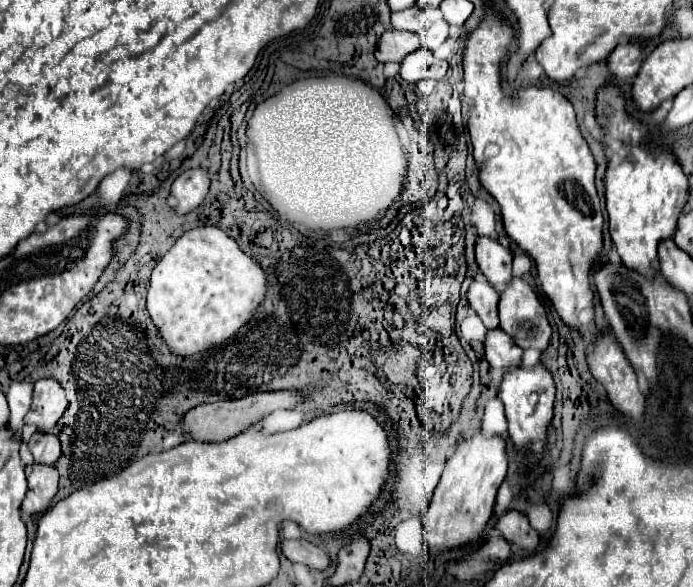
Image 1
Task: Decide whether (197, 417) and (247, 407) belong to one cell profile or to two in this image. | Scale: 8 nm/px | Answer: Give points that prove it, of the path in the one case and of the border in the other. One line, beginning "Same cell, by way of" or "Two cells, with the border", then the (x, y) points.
Same cell, by way of (223, 414)

